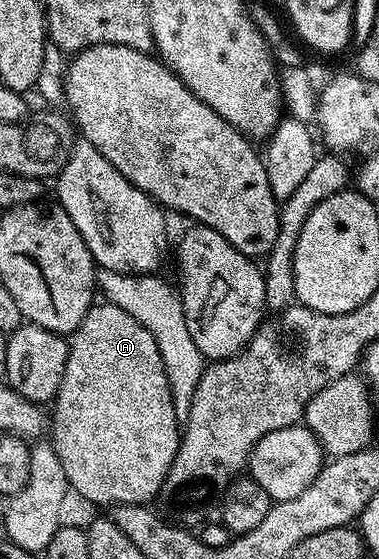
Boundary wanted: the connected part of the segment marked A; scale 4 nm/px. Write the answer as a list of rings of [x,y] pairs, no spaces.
[[[101,301],[89,308],[87,317],[78,325],[77,330],[72,332],[68,340],[69,352],[67,353],[67,369],[63,373],[63,381],[57,390],[57,398],[51,407],[51,442],[58,454],[60,464],[66,474],[70,488],[77,491],[83,497],[96,505],[109,503],[116,505],[119,503],[144,503],[148,504],[149,499],[157,499],[161,494],[161,486],[165,484],[167,473],[171,469],[171,461],[175,461],[175,453],[181,444],[182,428],[175,417],[175,405],[171,397],[171,389],[167,385],[167,373],[163,365],[163,357],[159,357],[159,348],[155,345],[155,337],[135,321],[135,317],[123,313],[115,305]]]

